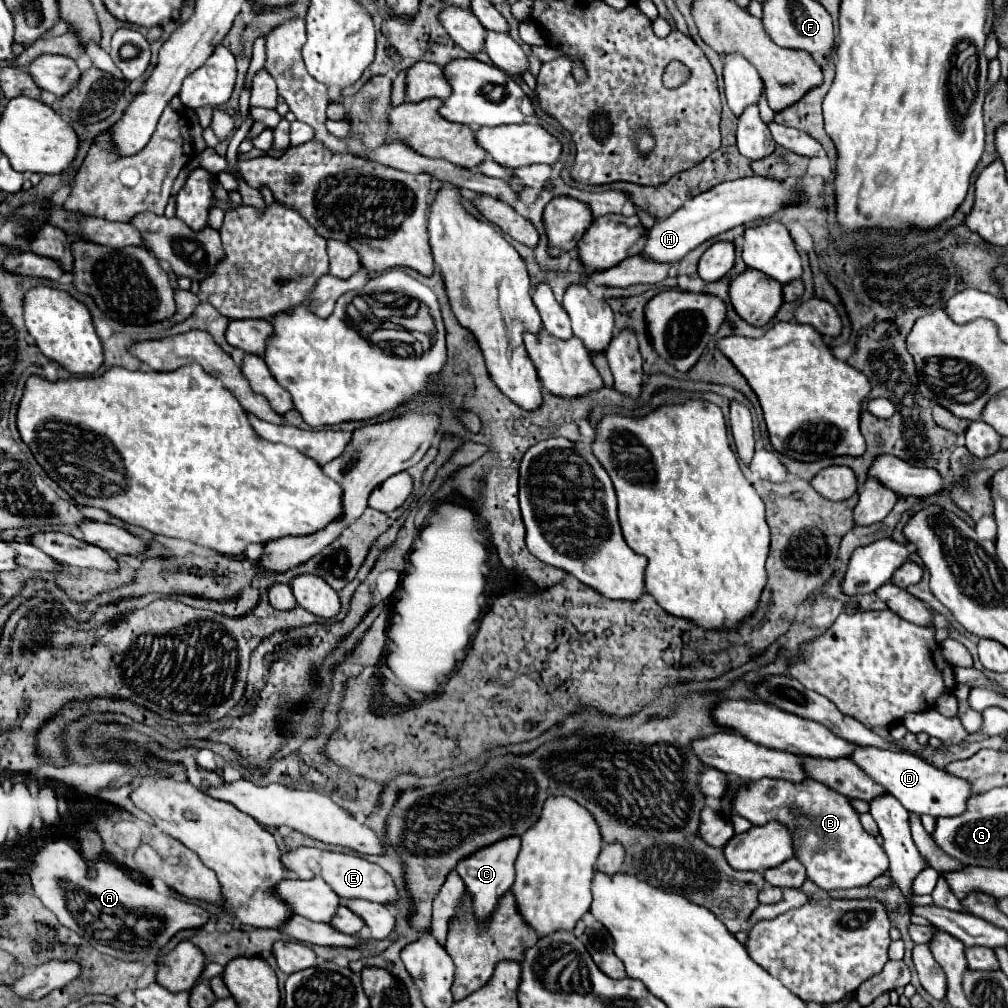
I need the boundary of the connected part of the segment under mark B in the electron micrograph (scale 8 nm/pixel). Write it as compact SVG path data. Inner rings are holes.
M760 779L738 791L734 811L752 825L766 825L772 819L782 821L794 835L796 857L804 863L808 879L822 889L870 885L872 879L888 871L886 853L876 839L864 831L850 801L814 779L806 779L800 785L784 779Z

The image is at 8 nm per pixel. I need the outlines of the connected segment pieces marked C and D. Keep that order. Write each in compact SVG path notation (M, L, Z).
M508 837L508 839L502 839L494 845L490 845L490 847L476 851L474 855L470 855L470 857L466 857L458 863L456 871L462 877L466 891L472 897L472 913L474 913L474 919L476 919L478 925L484 925L492 919L500 897L512 887L512 883L514 883L514 861L516 861L518 851L520 851L520 837Z
M858 745L852 755L852 761L860 769L864 769L876 783L884 785L910 813L916 813L916 815L924 815L924 813L932 817L962 815L968 807L968 799L974 797L974 791L968 781L956 775L950 775L944 769L938 769L914 755Z

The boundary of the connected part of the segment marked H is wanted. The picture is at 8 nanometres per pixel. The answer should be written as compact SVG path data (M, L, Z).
M744 177L744 179L720 183L718 187L712 187L710 191L688 199L670 217L658 219L648 229L648 233L646 233L648 241L646 241L644 249L640 251L640 255L644 259L656 261L656 263L676 263L686 253L696 249L700 243L716 237L732 227L738 227L742 223L768 217L768 215L784 209L796 197L798 197L798 193L792 187L788 187L782 181L766 179L766 177Z

